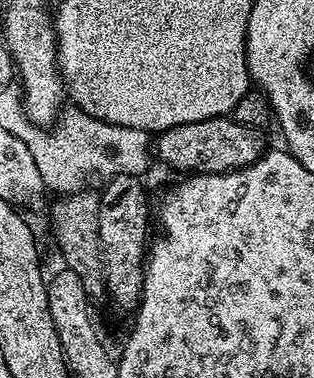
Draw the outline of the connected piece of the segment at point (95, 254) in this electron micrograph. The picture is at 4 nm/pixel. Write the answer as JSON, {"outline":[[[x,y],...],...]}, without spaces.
{"outline":[[[82,190],[66,195],[51,204],[52,231],[56,234],[56,243],[64,254],[63,266],[78,273],[82,285],[89,296],[103,296],[106,291],[104,281],[104,253],[100,250],[100,197],[95,190]]]}

